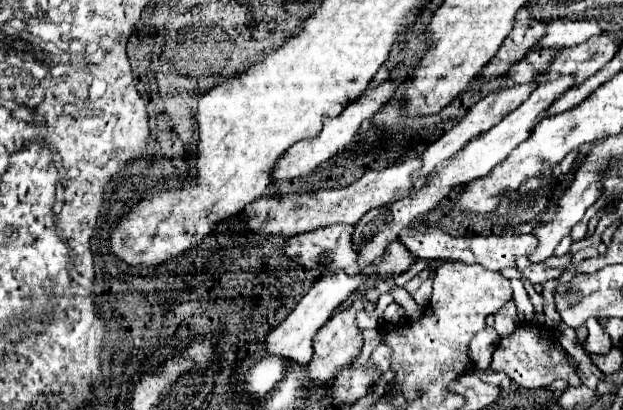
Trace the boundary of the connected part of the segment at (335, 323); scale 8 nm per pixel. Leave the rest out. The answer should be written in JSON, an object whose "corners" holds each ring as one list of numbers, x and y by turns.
{"corners":[[350,304,348,308,336,312,322,328,320,332,316,334,314,338,314,356,308,364,308,378,322,384,330,378,334,378,344,366,348,366,350,362,354,362,354,358,358,358,360,350,362,350,362,328,358,326,358,320,356,320,356,314,360,312,360,306,356,304]]}

